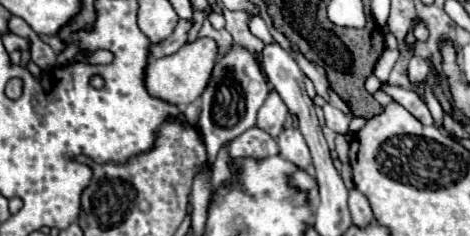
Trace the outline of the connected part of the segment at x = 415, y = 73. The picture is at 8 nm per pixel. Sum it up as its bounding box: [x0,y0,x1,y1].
[408,56,429,84]

